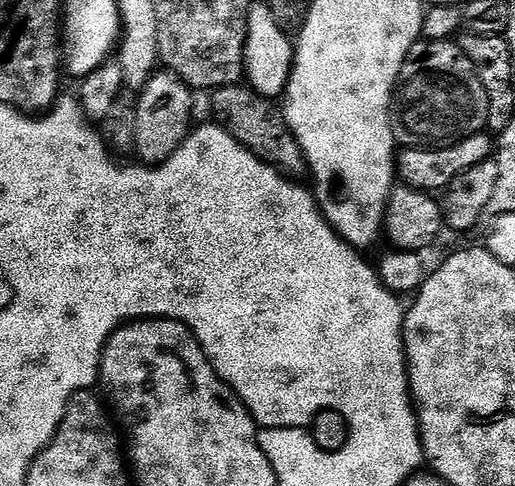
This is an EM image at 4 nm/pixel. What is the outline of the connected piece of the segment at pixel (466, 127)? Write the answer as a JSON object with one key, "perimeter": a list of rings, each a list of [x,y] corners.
{"perimeter":[[[417,41],[404,59],[396,90],[392,93],[392,136],[401,148],[449,147],[487,128],[488,106],[486,89],[475,65],[455,42]]]}

